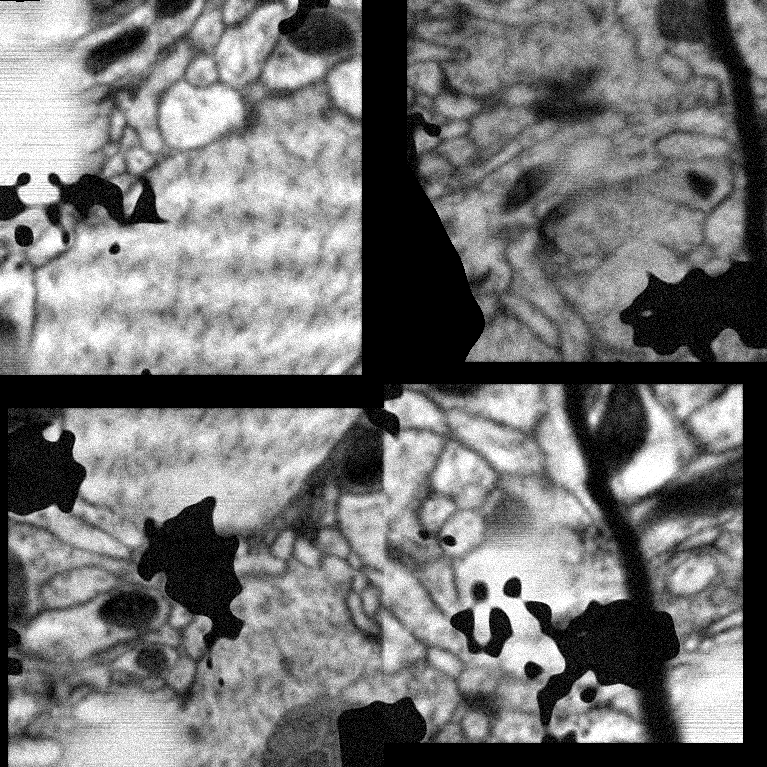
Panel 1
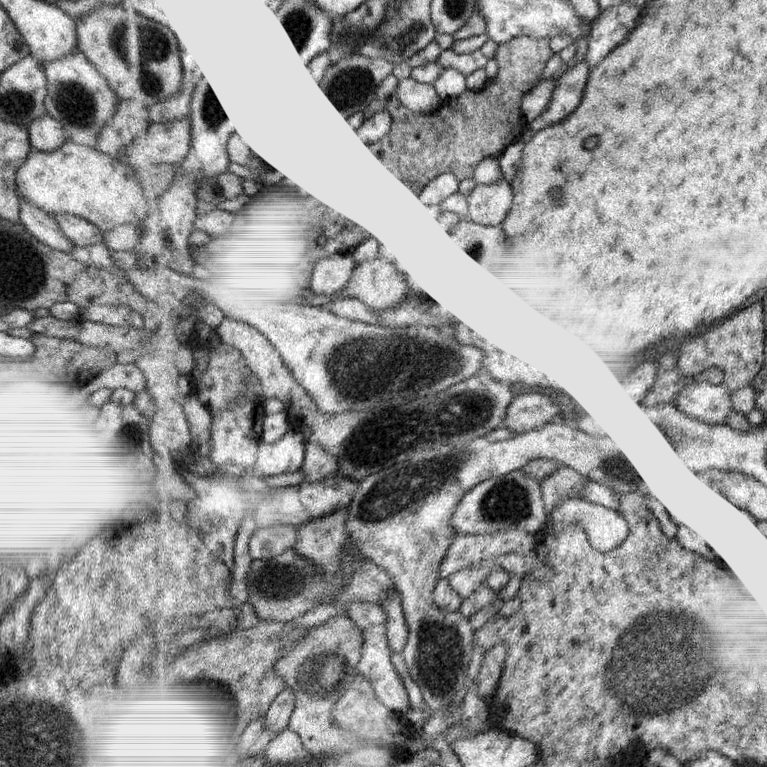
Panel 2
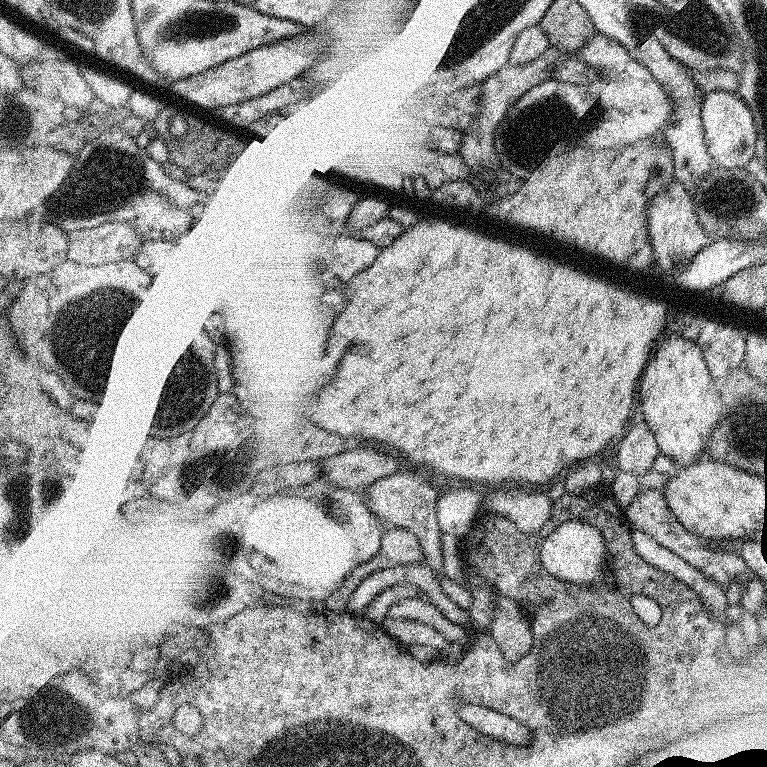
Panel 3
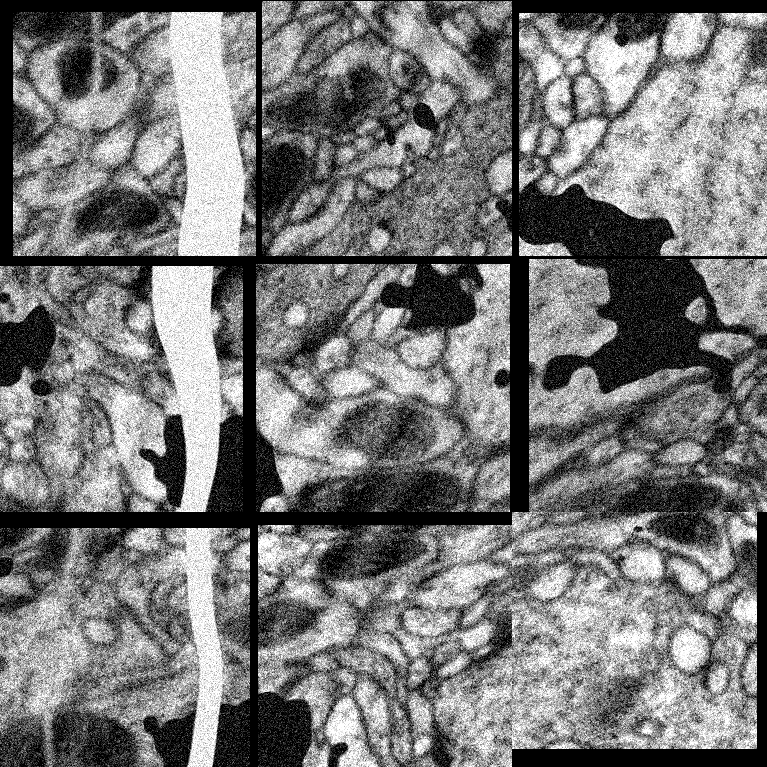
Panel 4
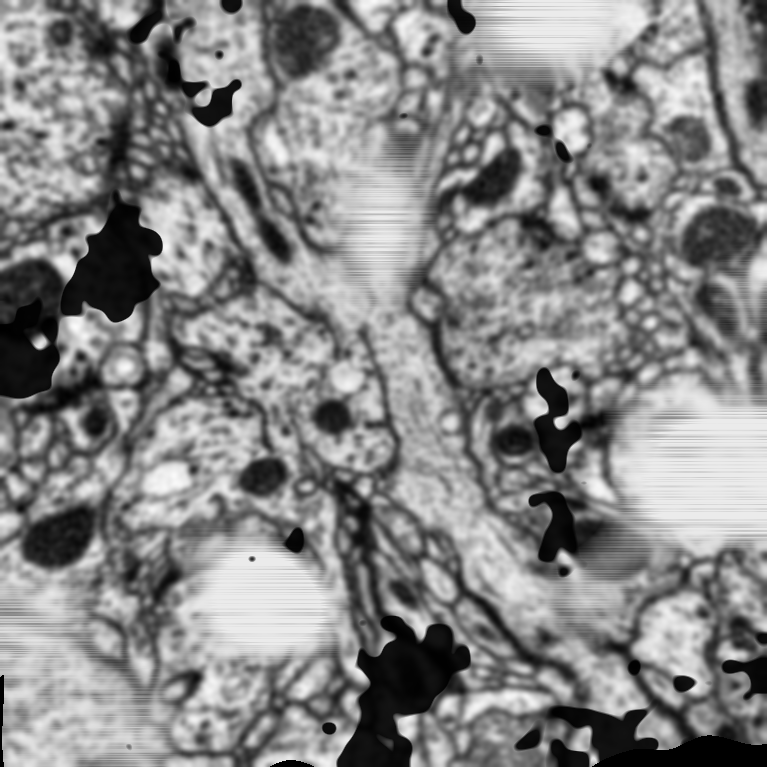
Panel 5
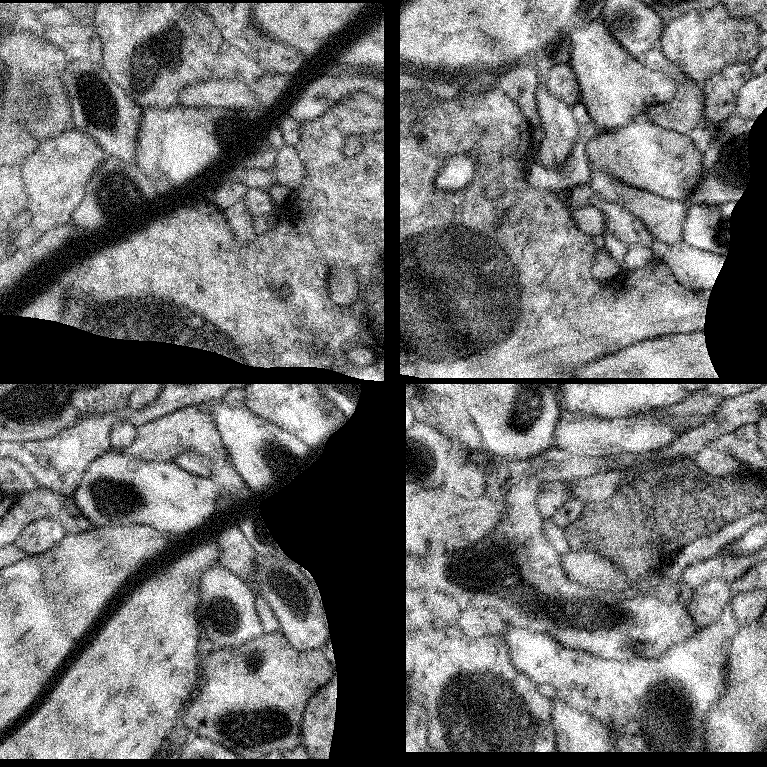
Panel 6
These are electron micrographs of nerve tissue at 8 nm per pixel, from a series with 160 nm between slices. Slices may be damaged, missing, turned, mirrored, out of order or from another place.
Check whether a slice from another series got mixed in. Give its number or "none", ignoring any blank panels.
5

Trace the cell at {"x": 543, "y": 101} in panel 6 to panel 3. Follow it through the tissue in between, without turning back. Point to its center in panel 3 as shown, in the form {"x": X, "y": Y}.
{"x": 652, "y": 513}

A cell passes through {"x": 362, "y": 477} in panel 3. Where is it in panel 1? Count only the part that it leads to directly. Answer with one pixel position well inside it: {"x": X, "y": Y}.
{"x": 202, "y": 350}

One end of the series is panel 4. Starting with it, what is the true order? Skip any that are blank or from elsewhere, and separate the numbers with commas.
4, 2, 1, 6, 3

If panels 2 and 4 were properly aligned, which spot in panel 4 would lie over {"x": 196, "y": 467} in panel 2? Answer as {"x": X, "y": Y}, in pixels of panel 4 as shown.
{"x": 109, "y": 534}

